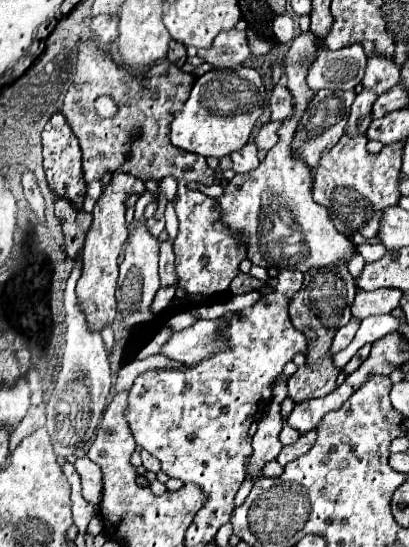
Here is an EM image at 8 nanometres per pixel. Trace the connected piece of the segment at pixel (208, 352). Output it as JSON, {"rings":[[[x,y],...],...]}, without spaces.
{"rings":[[[234,313],[224,315],[214,321],[196,321],[192,327],[174,333],[160,349],[160,355],[180,361],[184,365],[198,365],[202,359],[212,357],[228,347],[222,339],[220,329],[226,325]]]}

